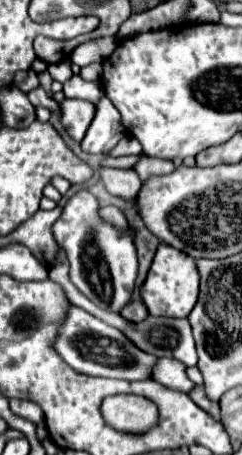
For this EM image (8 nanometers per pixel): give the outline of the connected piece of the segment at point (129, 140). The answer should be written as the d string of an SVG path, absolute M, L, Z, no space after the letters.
M124 137L116 145L116 147L109 153L112 157L119 157L125 155L138 155L142 151L142 145L138 143L138 139L134 137Z

